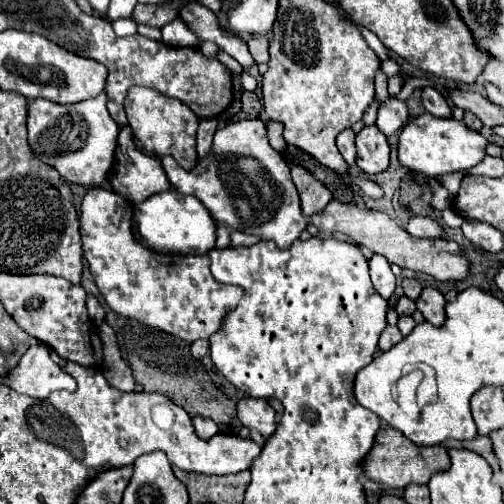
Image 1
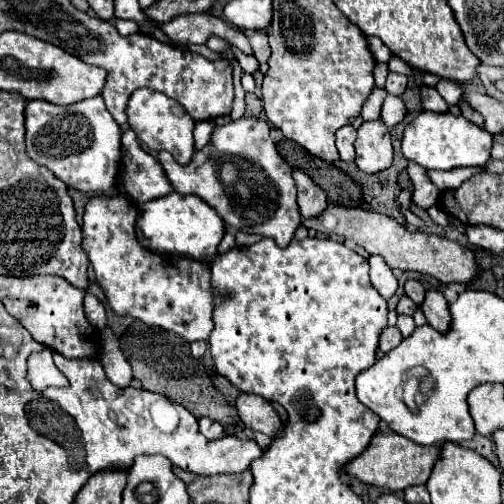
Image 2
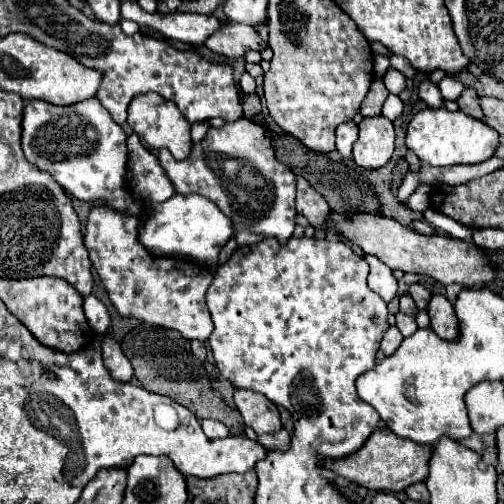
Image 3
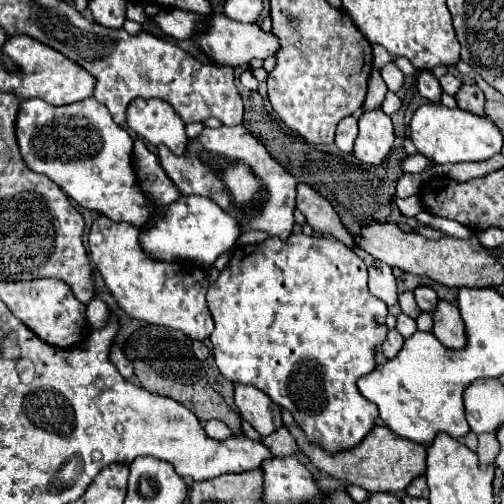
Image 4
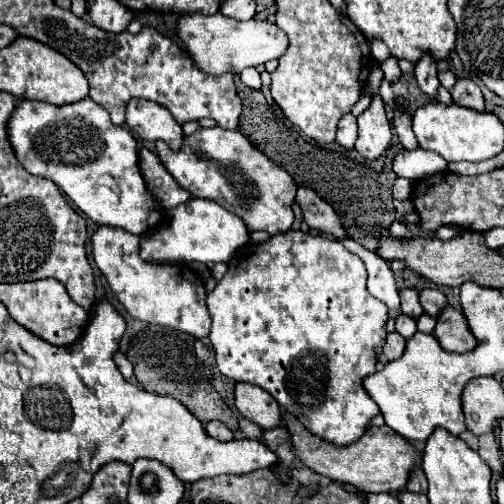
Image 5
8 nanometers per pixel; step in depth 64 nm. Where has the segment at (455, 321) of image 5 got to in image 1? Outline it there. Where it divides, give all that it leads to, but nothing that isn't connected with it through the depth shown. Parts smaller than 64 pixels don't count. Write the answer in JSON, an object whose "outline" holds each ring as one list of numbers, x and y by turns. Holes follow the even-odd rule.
{"outline":[[424,288,416,300,416,308,434,326,440,326,444,322,444,304,446,304,446,300,444,300,442,292,436,288]]}

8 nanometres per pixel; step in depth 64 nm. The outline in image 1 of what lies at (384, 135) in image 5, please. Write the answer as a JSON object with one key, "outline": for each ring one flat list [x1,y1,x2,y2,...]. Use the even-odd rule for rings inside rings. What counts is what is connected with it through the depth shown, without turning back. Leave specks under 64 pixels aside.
{"outline":[[362,128,360,134,356,134,356,164,366,174,378,174,388,168,390,160,390,148,386,142,386,136,376,128]]}

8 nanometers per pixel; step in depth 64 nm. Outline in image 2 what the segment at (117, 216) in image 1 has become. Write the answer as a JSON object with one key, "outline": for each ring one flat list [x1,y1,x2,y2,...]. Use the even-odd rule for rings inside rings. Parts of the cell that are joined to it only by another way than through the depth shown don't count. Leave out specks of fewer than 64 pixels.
{"outline":[[98,194,88,200,82,218,82,248,94,268,96,280,116,314,128,314,148,326,158,326,182,336,188,342,208,340,214,330,214,298,210,264,184,258,160,256,146,250,134,232,138,210,124,196]]}

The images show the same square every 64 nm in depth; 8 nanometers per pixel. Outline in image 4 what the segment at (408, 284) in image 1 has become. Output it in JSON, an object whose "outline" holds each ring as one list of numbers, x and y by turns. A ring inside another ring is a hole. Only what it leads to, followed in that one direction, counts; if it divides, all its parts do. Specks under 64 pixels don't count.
{"outline":[[418,286,414,290,414,296,416,296,416,304,420,306,422,312,432,312,436,308,436,302,438,302,438,296,432,288,428,286]]}

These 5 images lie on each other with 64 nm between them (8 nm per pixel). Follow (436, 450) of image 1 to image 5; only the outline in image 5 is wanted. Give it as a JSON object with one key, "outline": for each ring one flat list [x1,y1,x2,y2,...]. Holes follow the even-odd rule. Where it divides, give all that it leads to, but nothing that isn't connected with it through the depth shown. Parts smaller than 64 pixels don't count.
{"outline":[[284,414,286,428,292,436,292,444,296,448,298,458,312,468,314,472,334,480,334,482,346,482,356,486,364,492,402,492,406,488,406,482,414,470,422,462,422,452,418,452,408,440,404,440,400,434,392,432,388,426,370,426,364,436,350,446,336,448,324,440,318,440,318,436,310,434,292,414]]}

